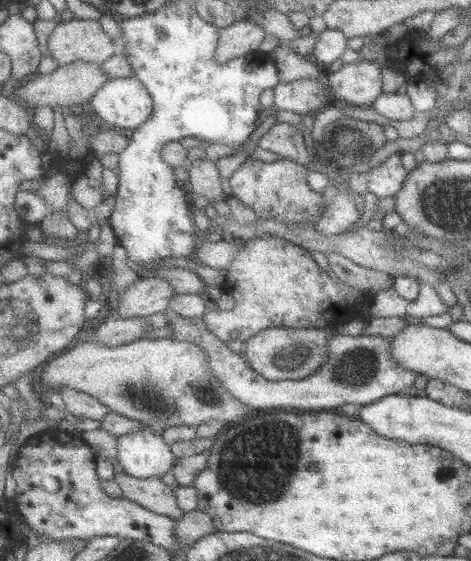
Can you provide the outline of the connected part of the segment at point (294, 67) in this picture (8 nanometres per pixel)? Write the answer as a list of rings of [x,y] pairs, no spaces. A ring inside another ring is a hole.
[[[276,43],[273,51],[273,59],[280,67],[280,81],[284,83],[297,82],[303,75],[305,79],[319,80],[321,69],[305,60],[303,55],[299,55],[287,43]],[[277,47],[277,48],[276,48]]]

